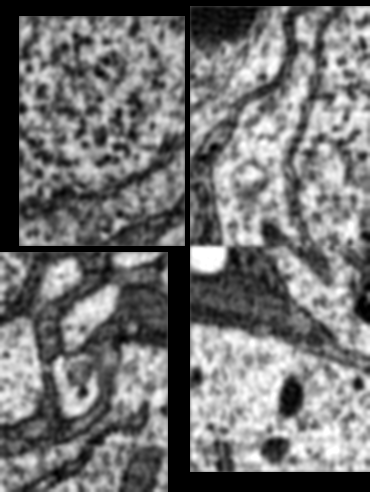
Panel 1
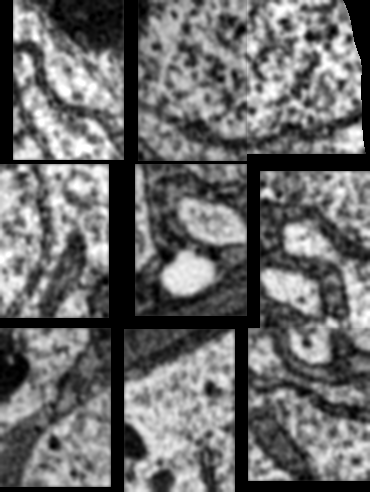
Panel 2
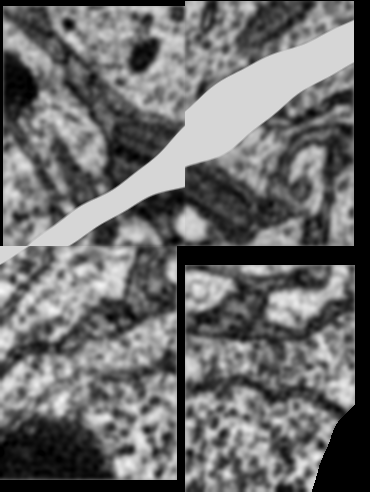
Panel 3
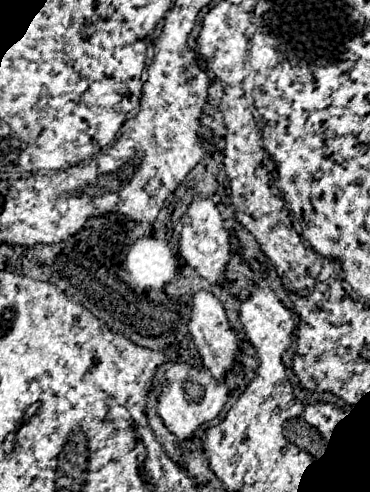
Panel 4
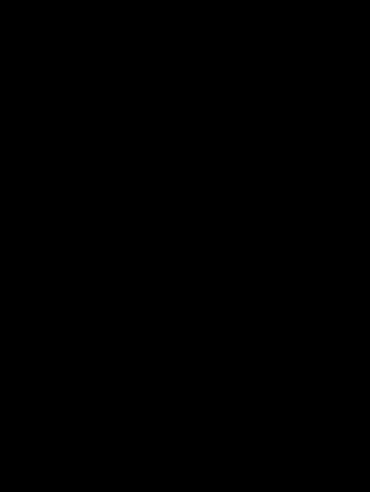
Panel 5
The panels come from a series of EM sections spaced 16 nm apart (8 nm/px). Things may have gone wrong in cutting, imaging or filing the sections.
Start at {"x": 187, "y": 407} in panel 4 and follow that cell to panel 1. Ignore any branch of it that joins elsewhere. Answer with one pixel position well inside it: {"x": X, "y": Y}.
{"x": 75, "y": 386}

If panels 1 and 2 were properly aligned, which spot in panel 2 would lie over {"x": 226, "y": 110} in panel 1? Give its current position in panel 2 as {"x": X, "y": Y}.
{"x": 118, "y": 120}

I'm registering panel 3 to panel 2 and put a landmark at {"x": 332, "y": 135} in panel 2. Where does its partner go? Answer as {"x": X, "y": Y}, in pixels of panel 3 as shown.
{"x": 322, "y": 393}

